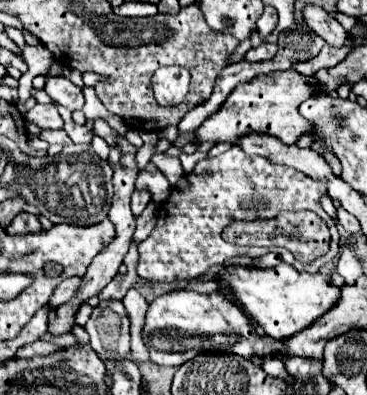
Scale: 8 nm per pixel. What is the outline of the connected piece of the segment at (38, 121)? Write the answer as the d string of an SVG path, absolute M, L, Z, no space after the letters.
M35 105L25 113L25 119L41 129L63 129L63 119L57 113L55 105Z

